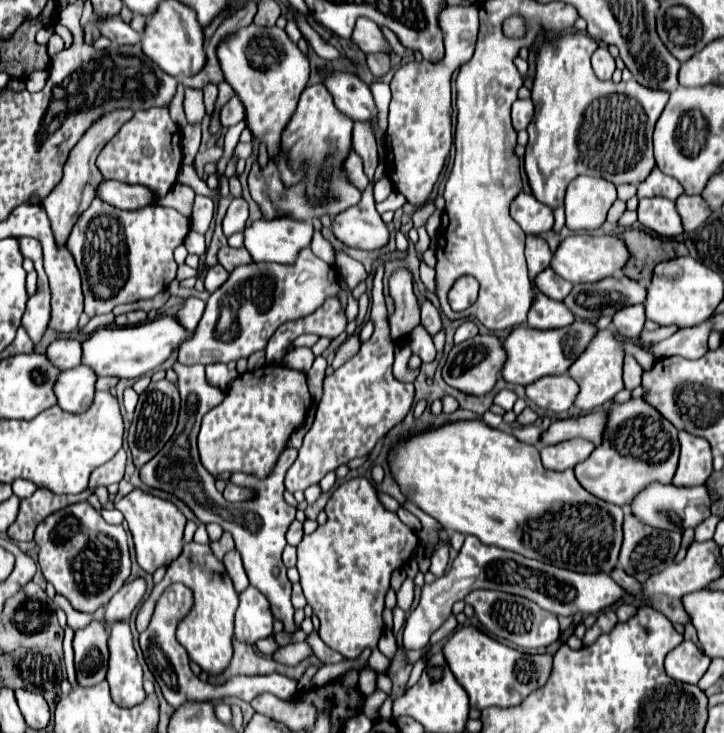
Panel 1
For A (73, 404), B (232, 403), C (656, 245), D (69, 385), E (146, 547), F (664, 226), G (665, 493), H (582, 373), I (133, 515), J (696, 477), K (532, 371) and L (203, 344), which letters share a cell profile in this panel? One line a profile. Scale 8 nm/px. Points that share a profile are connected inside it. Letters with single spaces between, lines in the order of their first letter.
A D
B
C
E I
F
G
H
J
K
L

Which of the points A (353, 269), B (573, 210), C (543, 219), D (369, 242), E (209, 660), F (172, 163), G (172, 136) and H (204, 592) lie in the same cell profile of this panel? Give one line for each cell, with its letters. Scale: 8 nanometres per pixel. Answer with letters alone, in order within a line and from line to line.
A
B
C
D
E H
F G

